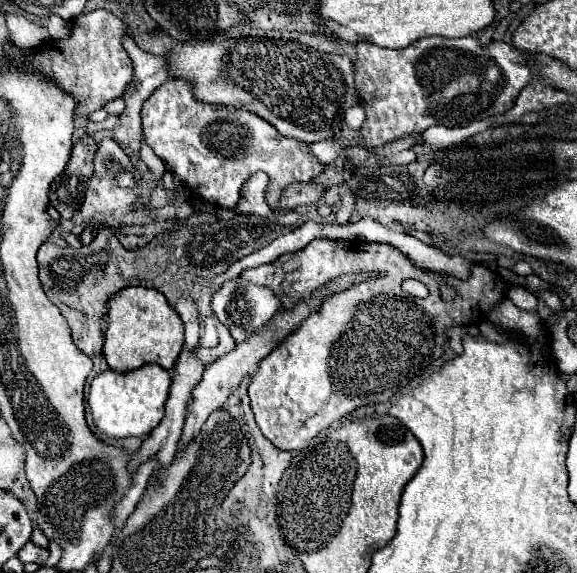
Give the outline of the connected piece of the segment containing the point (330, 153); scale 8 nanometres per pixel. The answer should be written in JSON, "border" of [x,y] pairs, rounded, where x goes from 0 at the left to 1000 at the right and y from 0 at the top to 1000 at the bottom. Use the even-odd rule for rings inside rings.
{"border":[[[555,246],[555,250],[537,250],[534,264],[544,277],[558,281],[558,284],[579,284],[582,281],[582,267],[603,253],[617,253],[620,246],[593,246],[593,250],[579,250],[579,246]]]}

